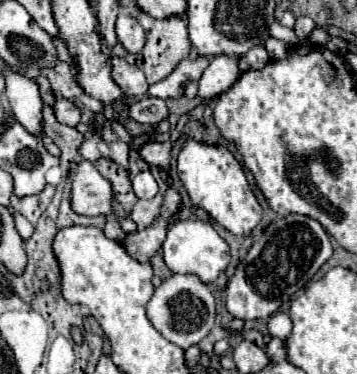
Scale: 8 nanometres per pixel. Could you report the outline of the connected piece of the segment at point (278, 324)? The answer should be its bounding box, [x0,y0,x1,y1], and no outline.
[269,312,291,340]

